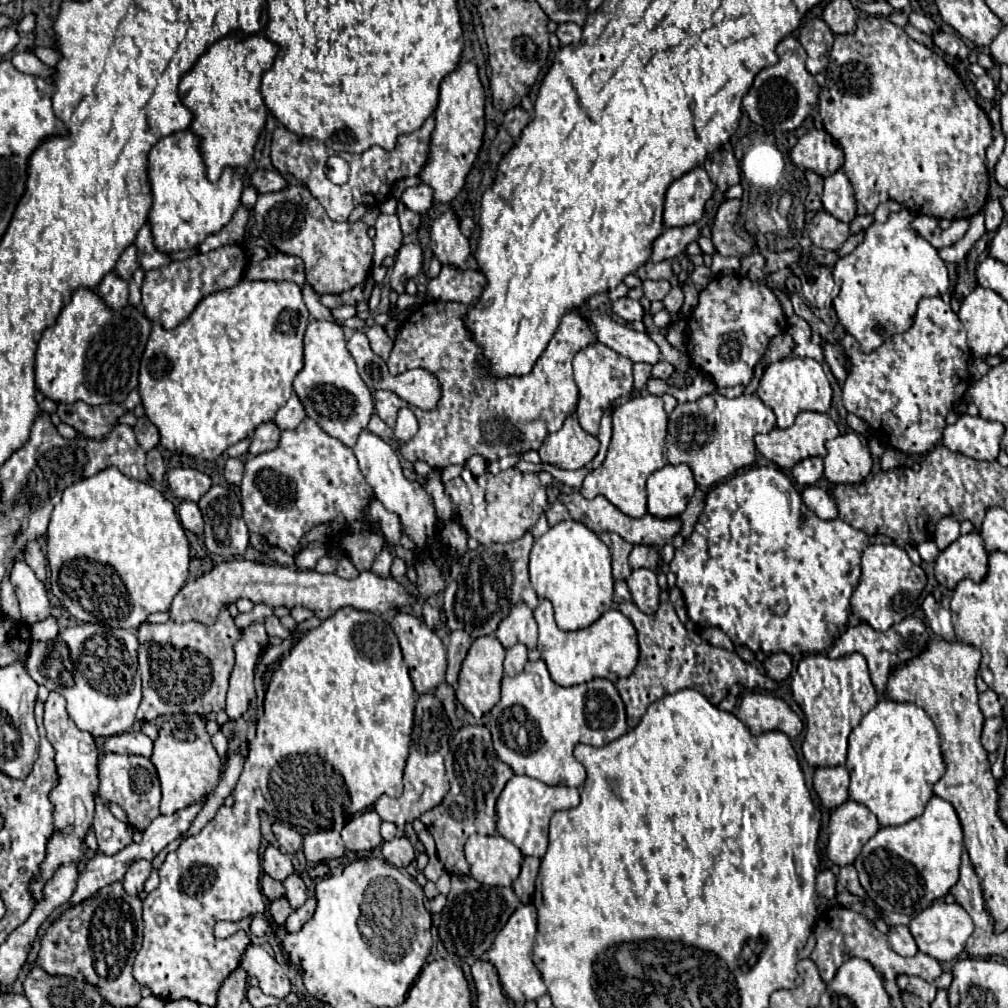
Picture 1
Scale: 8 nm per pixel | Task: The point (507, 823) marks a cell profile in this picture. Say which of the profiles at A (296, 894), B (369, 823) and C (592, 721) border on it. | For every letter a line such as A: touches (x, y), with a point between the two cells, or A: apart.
A: apart
B: apart
C: touches (547, 783)

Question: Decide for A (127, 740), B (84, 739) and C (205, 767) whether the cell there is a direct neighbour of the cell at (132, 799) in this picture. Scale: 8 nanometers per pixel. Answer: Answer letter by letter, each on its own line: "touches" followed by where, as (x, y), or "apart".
A: touches (127, 754)
B: touches (97, 778)
C: touches (159, 783)

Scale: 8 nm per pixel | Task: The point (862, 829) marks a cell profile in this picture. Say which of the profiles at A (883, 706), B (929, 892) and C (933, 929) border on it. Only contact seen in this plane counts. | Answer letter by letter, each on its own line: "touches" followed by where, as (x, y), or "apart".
A: touches (868, 809)
B: touches (864, 845)
C: apart

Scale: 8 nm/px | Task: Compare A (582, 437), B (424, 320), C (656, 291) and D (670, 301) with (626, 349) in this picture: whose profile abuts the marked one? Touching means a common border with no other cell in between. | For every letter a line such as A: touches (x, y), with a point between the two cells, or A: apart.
A: apart
B: touches (590, 324)
C: apart
D: apart

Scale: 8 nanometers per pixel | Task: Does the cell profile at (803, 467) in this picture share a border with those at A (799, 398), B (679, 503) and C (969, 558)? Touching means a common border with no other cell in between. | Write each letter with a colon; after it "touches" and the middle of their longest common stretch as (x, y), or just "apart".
A: apart
B: apart
C: apart

